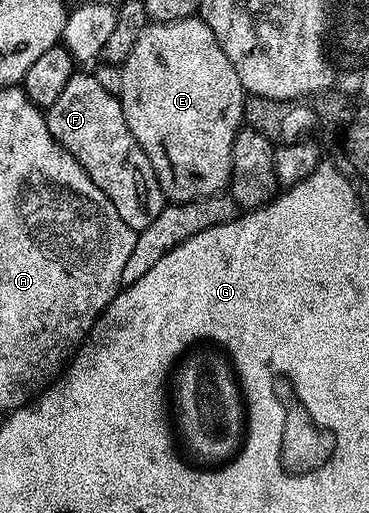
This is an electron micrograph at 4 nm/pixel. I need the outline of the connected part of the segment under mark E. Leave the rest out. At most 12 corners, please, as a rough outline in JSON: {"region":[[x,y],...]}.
{"region":[[199,16],[120,66],[169,202],[224,193],[246,94]]}

